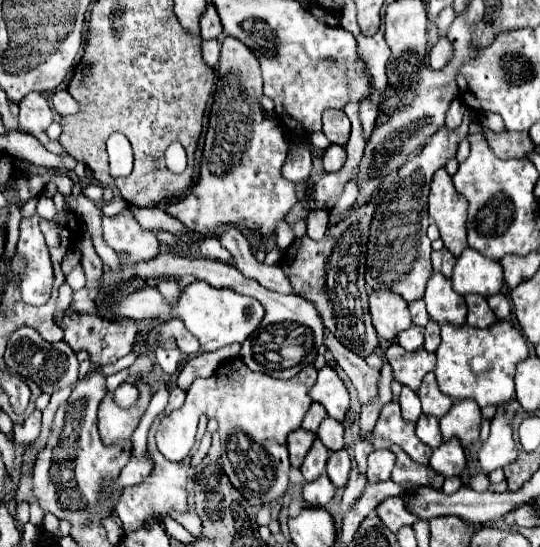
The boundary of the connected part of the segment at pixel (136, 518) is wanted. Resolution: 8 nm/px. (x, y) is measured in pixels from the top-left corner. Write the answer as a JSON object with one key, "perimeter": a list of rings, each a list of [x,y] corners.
{"perimeter":[[[156,419],[150,427],[148,433],[148,451],[154,459],[154,471],[148,479],[144,479],[140,485],[132,485],[126,487],[120,501],[116,503],[116,513],[122,521],[122,529],[124,531],[134,531],[136,527],[140,527],[148,515],[156,513],[156,515],[166,515],[170,511],[180,511],[186,513],[188,511],[188,471],[190,471],[190,459],[185,458],[178,463],[172,463],[168,459],[164,459],[164,455],[158,451],[156,441],[154,441],[154,433],[159,425],[159,420]]]}

